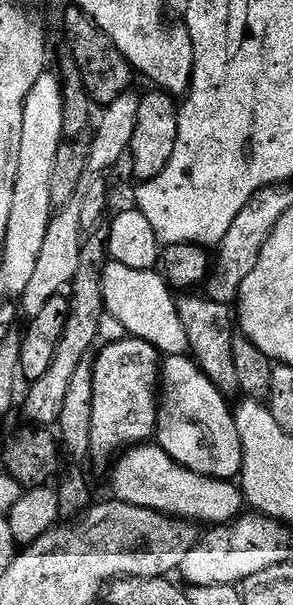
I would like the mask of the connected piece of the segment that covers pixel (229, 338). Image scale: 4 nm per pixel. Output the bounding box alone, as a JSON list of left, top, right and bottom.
[177,293,239,393]

